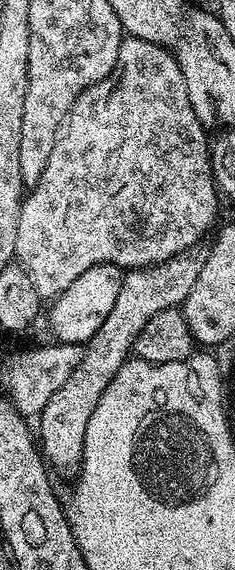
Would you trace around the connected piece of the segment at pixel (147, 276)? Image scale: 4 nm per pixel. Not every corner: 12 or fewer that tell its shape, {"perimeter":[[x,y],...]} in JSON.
{"perimeter":[[190,253],[123,274],[104,325],[36,423],[41,450],[81,468],[88,417],[140,329],[181,308]]}

